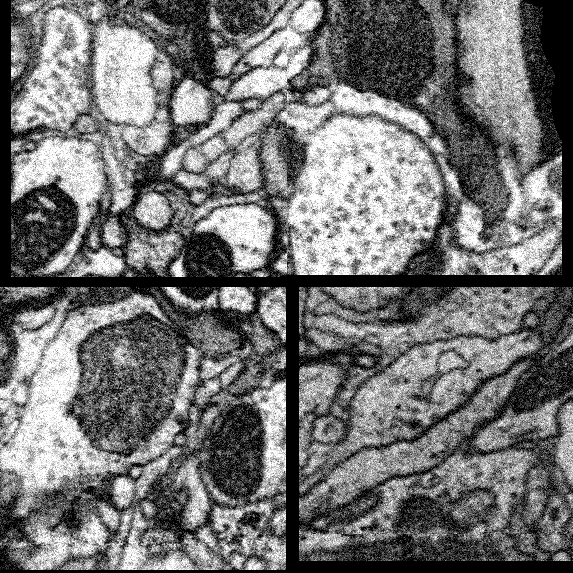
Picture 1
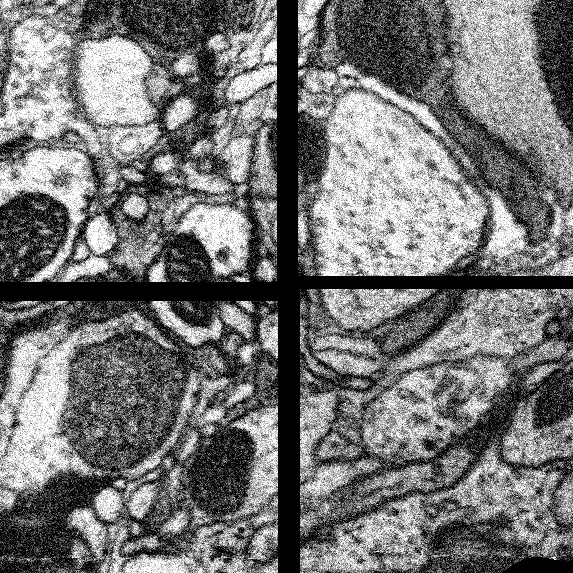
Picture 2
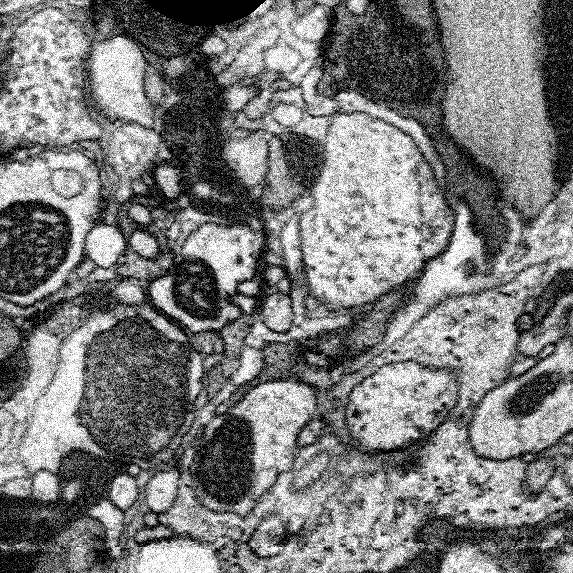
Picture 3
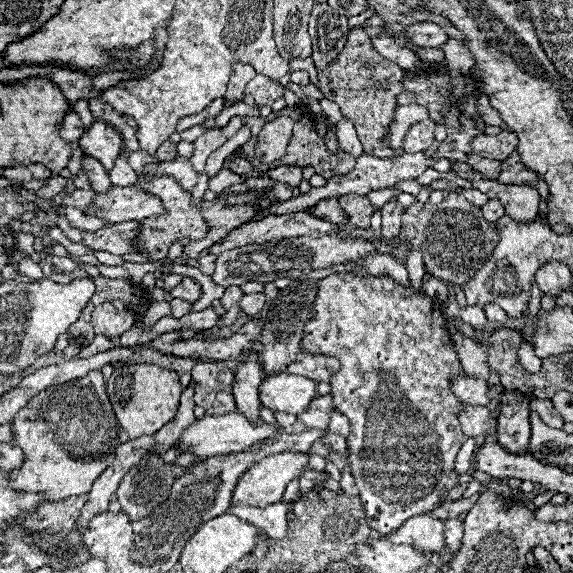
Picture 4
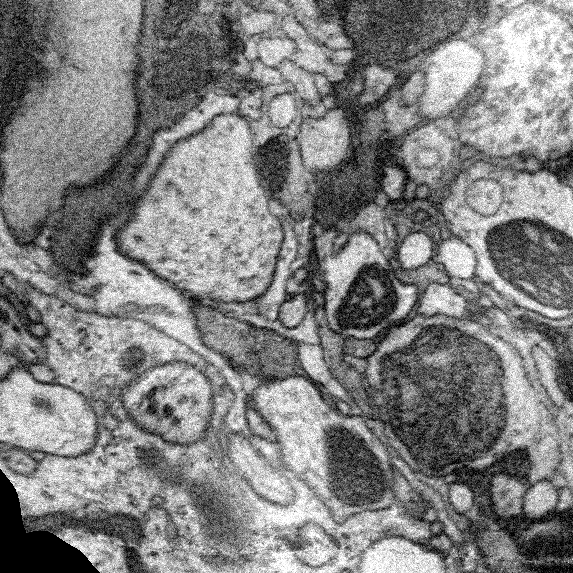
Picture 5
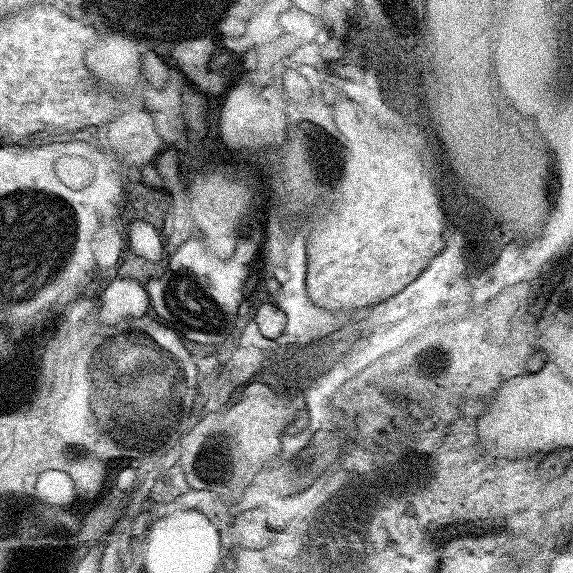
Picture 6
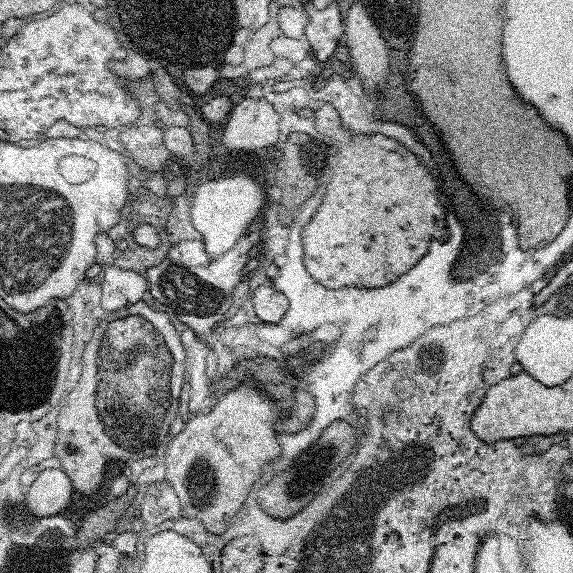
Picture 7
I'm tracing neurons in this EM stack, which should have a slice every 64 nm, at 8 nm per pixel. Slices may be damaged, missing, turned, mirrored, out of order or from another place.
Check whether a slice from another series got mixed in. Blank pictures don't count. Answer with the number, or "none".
4

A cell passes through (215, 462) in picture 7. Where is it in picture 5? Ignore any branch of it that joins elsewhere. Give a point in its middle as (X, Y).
(346, 463)

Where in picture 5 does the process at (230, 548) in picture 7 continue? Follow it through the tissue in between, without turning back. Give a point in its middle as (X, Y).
(316, 549)

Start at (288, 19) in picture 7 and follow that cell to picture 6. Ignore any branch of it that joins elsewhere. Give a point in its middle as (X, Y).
(309, 0)

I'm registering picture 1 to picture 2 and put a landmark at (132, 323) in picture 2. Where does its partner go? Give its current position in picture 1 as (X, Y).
(136, 307)

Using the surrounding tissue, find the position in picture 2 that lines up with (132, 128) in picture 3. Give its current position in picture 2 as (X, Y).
(131, 124)

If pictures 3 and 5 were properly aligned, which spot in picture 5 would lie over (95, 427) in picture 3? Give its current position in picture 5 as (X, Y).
(493, 435)

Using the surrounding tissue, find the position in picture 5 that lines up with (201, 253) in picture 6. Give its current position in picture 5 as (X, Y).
(359, 250)

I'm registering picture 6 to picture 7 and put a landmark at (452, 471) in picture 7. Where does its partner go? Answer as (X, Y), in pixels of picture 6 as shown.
(464, 482)

